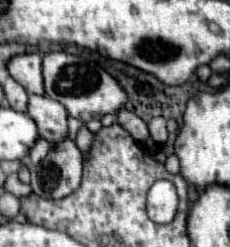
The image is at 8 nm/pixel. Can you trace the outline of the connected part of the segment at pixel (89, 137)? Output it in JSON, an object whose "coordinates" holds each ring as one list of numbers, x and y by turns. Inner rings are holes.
{"coordinates":[[81,128,81,130,77,132,77,138,75,138,75,142,77,142,77,146,79,146,81,154,83,154,83,160,87,160,87,156,89,156,89,150,91,150,91,144,95,142,95,134,93,134,93,132,89,132,87,128]]}

